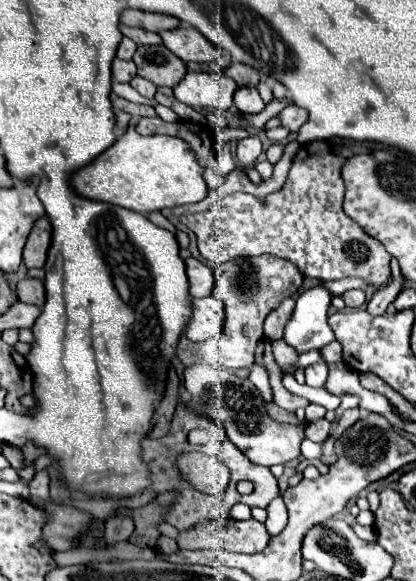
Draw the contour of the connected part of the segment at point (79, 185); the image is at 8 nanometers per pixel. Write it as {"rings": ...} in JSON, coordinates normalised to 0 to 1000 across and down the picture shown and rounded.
{"rings":[[[315,217],[219,282],[175,296],[166,313],[195,341],[257,348],[291,358],[300,355],[305,361],[334,368],[464,351],[488,344],[498,334],[488,289],[474,282],[450,244],[421,234],[339,234]]]}

